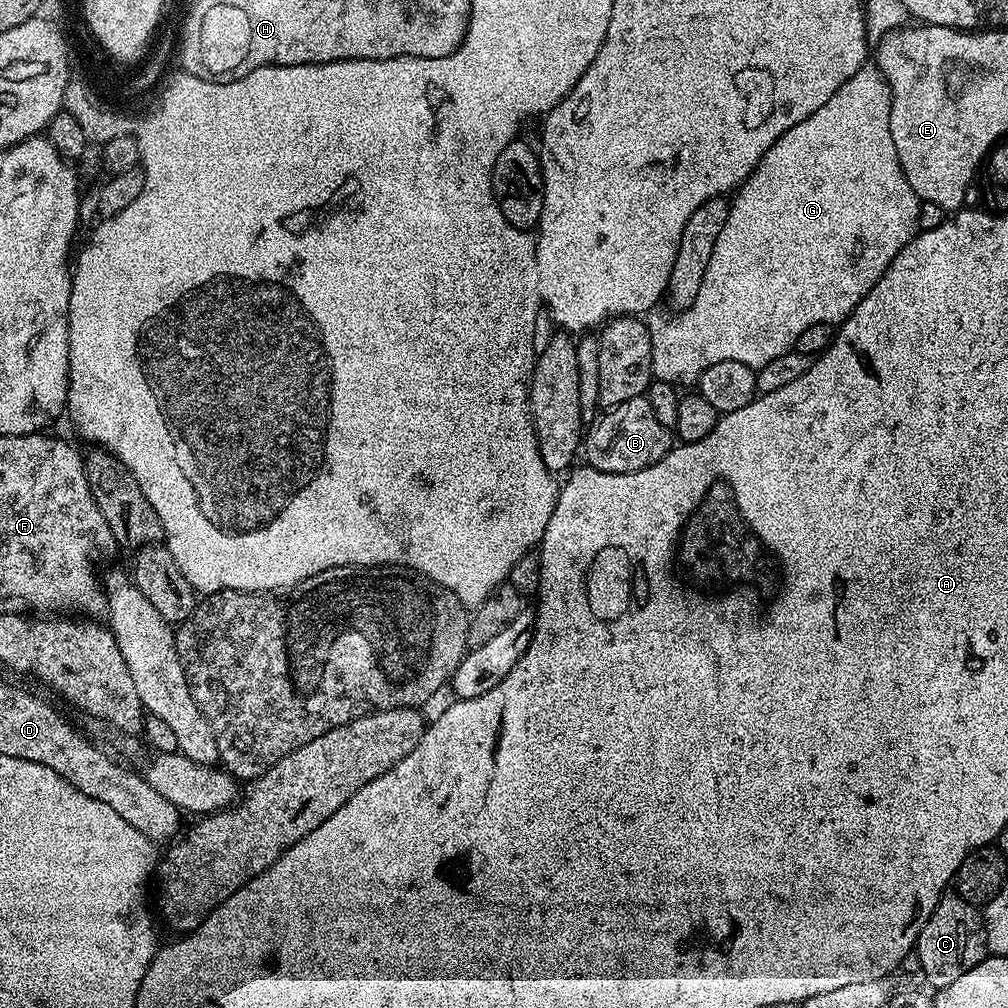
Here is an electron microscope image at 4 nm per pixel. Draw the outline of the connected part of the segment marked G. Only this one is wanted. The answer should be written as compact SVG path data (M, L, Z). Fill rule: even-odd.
M866 62L852 75L845 84L835 92L810 118L798 122L798 126L790 126L766 154L758 162L758 166L738 191L731 197L728 217L722 226L722 234L718 234L718 242L714 246L714 254L710 254L710 266L706 266L706 278L702 278L702 290L698 290L698 298L694 298L691 306L679 314L672 314L667 320L664 316L652 314L647 317L648 333L652 339L652 375L662 382L670 382L677 386L695 385L700 375L714 362L742 362L742 366L760 369L781 354L793 351L798 342L798 334L803 334L810 326L819 324L839 325L866 298L866 294L882 278L882 274L894 262L894 258L917 234L920 228L918 210L920 197L914 194L910 182L906 182L906 174L902 170L902 162L898 150L894 146L894 138L890 134L890 110L892 95L886 78L875 63Z

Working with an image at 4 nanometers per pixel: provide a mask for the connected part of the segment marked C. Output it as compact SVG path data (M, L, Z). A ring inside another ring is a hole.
M955 894L941 896L934 906L934 914L930 914L926 926L922 926L914 949L914 960L916 956L920 972L929 984L927 987L939 990L950 986L950 982L962 978L966 970L974 970L974 966L982 963L988 955L988 939L981 909Z

